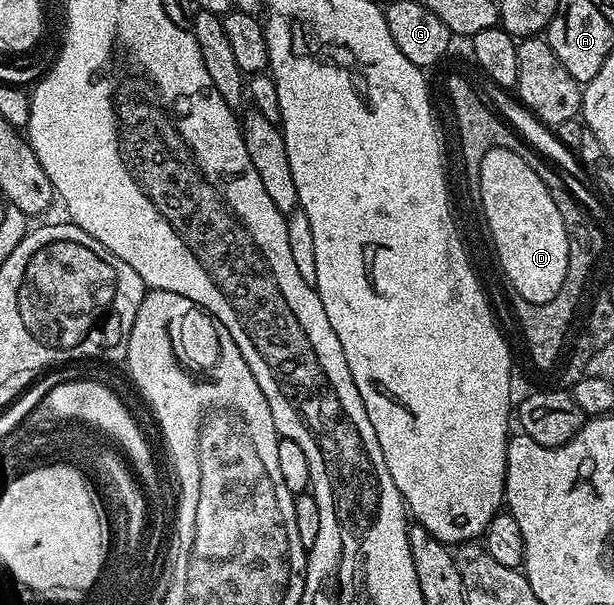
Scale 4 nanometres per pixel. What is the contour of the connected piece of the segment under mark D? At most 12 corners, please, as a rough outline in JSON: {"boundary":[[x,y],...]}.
{"boundary":[[508,148],[476,171],[505,281],[532,304],[568,272],[552,192]]}

